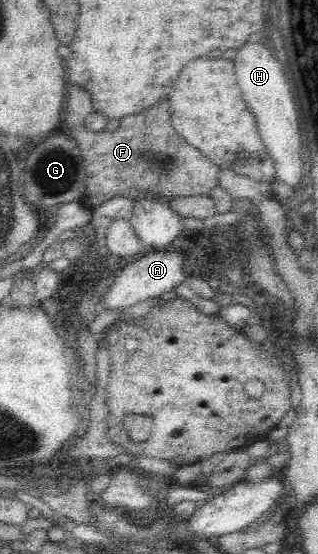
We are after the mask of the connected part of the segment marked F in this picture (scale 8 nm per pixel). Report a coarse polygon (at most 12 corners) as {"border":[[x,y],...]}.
{"border":[[67,85],[59,129],[81,148],[94,210],[130,190],[210,195],[220,167],[178,135],[170,101],[91,131]]}

